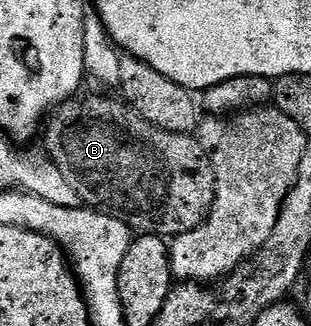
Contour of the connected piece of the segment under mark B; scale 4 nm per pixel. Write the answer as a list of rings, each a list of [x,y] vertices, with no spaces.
[[[93,94],[90,98],[81,99],[81,96],[74,96],[48,115],[47,121],[43,126],[43,138],[44,134],[45,150],[49,153],[47,155],[48,161],[53,162],[55,168],[63,174],[67,183],[71,184],[72,188],[80,196],[82,203],[86,207],[100,210],[103,214],[115,215],[119,220],[126,222],[130,230],[138,235],[155,234],[160,235],[165,240],[172,240],[177,235],[191,232],[196,226],[203,224],[205,217],[211,212],[213,201],[215,200],[215,192],[217,191],[217,181],[215,180],[213,166],[209,163],[209,157],[201,146],[200,137],[191,134],[176,134],[175,132],[167,132],[163,128],[155,128],[155,124],[143,120],[143,116],[139,116],[139,112],[135,112],[133,107],[120,97],[100,98],[99,95]]]

